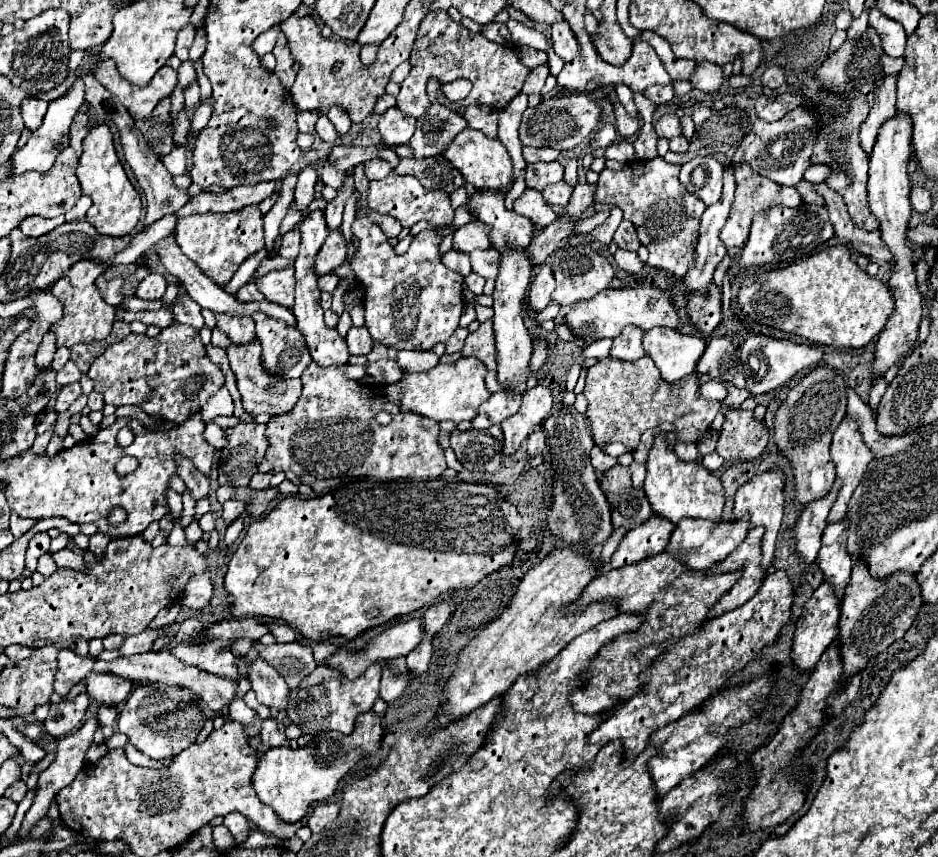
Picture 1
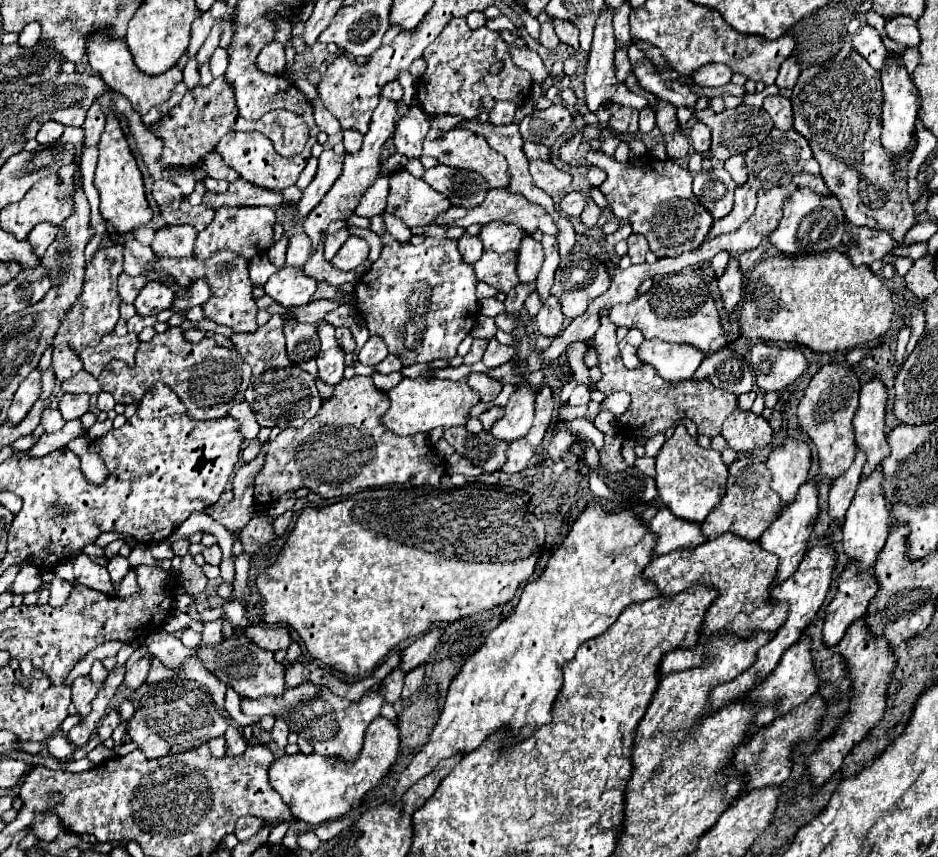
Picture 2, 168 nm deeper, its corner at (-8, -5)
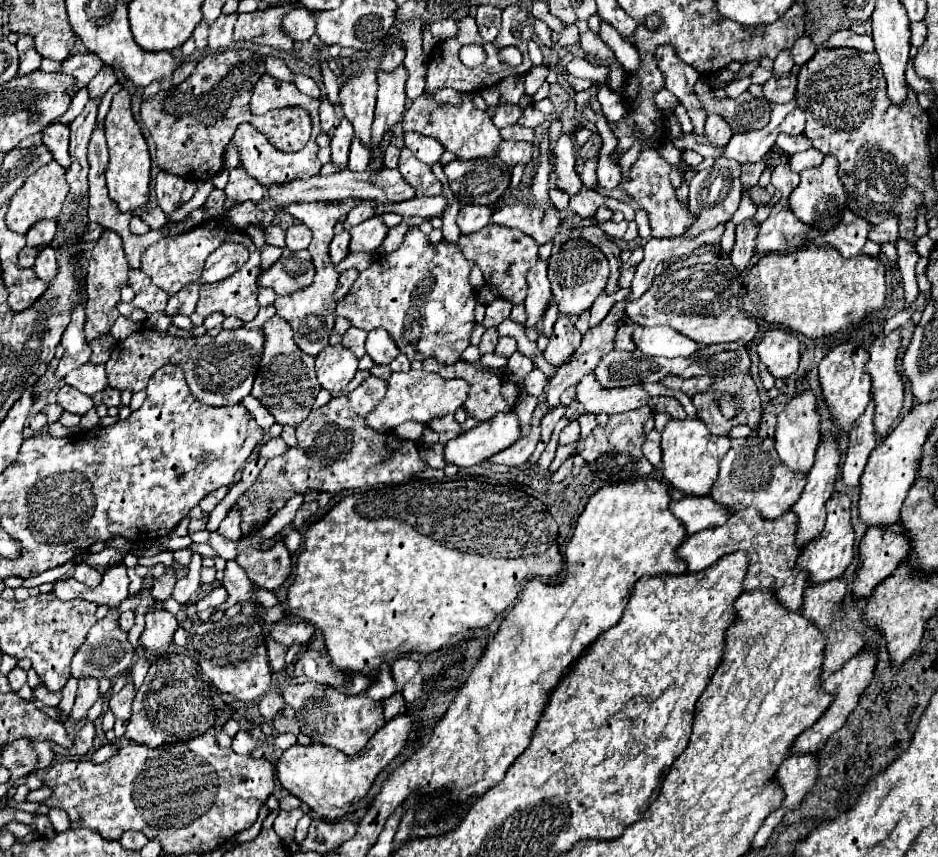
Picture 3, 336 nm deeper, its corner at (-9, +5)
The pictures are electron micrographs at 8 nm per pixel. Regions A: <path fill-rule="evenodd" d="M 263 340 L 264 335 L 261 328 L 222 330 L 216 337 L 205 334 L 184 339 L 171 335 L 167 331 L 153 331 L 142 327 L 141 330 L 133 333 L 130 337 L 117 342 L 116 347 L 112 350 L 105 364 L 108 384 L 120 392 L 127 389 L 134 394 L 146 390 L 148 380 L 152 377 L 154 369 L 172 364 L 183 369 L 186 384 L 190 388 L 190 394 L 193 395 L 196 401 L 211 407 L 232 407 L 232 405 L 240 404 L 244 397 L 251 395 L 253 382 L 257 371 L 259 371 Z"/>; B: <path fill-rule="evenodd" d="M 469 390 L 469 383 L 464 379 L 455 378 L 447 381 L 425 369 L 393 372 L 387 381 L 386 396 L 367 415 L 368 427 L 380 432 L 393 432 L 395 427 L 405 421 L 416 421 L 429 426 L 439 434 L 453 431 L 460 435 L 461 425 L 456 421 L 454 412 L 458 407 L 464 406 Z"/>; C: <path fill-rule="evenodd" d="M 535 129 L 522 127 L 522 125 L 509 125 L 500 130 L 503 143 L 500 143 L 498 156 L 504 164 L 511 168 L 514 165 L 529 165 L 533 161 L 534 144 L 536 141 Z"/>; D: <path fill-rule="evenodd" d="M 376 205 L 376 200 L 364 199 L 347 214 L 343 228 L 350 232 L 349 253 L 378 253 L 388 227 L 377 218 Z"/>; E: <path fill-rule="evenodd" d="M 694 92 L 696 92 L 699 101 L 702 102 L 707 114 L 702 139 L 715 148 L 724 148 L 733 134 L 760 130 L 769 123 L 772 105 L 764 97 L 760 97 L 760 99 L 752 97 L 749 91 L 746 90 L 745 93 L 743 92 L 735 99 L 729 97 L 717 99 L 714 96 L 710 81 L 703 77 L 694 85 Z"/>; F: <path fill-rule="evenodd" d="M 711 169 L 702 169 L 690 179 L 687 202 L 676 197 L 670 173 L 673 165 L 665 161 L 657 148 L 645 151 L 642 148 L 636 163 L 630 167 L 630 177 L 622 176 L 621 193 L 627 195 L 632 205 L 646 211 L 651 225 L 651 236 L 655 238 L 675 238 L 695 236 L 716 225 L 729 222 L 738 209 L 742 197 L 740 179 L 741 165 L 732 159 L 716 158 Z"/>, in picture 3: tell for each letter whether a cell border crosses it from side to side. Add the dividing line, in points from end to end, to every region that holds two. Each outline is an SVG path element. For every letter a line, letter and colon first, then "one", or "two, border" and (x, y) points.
A: one
B: two, border (453, 413), (448, 412), (434, 416), (425, 424)
C: two, border (504, 140), (525, 140), (533, 144)
D: two, border (376, 216), (374, 215), (362, 220), (348, 229)
E: two, border (707, 114), (719, 114), (733, 133)
F: two, border (688, 201), (690, 210), (696, 217), (684, 234)

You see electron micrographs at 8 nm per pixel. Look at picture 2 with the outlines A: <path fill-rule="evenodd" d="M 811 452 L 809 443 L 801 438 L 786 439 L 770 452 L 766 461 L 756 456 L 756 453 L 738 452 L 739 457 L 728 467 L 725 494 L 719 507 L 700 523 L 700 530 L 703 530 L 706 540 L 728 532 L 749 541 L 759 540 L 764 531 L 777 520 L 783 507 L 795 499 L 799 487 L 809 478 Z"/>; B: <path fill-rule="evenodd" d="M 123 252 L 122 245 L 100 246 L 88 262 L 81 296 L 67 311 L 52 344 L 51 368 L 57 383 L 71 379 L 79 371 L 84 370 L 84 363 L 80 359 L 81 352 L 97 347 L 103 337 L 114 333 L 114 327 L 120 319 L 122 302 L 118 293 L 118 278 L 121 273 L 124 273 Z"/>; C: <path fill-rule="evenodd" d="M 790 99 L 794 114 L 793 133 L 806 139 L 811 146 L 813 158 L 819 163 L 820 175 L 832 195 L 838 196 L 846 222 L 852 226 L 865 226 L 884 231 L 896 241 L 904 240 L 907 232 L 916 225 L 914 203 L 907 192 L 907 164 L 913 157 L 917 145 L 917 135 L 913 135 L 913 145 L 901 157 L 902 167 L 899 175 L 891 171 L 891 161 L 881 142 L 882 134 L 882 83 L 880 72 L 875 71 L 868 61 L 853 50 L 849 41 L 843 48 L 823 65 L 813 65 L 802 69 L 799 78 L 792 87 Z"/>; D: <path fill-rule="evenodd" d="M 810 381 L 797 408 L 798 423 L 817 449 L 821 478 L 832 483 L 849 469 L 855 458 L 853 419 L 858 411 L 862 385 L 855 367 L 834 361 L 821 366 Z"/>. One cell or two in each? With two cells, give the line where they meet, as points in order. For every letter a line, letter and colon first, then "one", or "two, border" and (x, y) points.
A: two, border (766, 461), (767, 470), (771, 474), (769, 486), (784, 505)
B: two, border (53, 347), (56, 344), (60, 345), (65, 342), (79, 354)
C: one
D: one

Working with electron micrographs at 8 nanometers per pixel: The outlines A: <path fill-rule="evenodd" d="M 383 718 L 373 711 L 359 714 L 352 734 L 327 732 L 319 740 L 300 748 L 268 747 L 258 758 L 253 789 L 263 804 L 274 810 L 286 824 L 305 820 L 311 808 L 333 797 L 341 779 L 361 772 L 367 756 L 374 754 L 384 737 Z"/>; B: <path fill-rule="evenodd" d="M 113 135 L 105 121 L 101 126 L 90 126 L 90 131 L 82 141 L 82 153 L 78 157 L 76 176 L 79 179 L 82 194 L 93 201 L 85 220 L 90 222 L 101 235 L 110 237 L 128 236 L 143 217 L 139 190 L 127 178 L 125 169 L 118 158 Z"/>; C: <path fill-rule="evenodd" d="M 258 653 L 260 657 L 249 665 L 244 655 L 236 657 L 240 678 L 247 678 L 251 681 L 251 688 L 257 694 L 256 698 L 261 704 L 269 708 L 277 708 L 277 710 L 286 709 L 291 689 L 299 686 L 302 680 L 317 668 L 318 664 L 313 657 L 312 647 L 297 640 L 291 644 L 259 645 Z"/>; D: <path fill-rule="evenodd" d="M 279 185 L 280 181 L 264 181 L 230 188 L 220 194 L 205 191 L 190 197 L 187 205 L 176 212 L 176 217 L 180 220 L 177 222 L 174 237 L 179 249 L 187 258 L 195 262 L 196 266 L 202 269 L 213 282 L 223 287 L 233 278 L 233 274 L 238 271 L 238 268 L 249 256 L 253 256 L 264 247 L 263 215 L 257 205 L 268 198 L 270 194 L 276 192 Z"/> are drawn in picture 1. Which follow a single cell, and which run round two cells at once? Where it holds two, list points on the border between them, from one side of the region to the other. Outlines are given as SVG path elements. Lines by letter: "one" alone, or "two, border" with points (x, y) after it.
A: one
B: one
C: two, border (260, 657), (278, 672), (290, 689)
D: two, border (256, 205), (245, 205), (234, 211), (192, 213), (180, 219)

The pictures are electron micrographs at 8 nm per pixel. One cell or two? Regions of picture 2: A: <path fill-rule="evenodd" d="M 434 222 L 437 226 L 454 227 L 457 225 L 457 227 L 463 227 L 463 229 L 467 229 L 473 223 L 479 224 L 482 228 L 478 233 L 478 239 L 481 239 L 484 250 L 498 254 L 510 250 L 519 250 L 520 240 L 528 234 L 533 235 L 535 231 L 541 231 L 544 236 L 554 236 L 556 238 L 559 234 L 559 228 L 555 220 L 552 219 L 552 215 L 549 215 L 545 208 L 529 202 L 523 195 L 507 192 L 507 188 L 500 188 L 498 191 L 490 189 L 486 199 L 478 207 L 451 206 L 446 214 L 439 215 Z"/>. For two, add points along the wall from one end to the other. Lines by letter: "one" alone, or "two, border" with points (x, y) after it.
A: two, border (481, 225), (494, 220), (509, 222), (520, 226), (527, 234)

